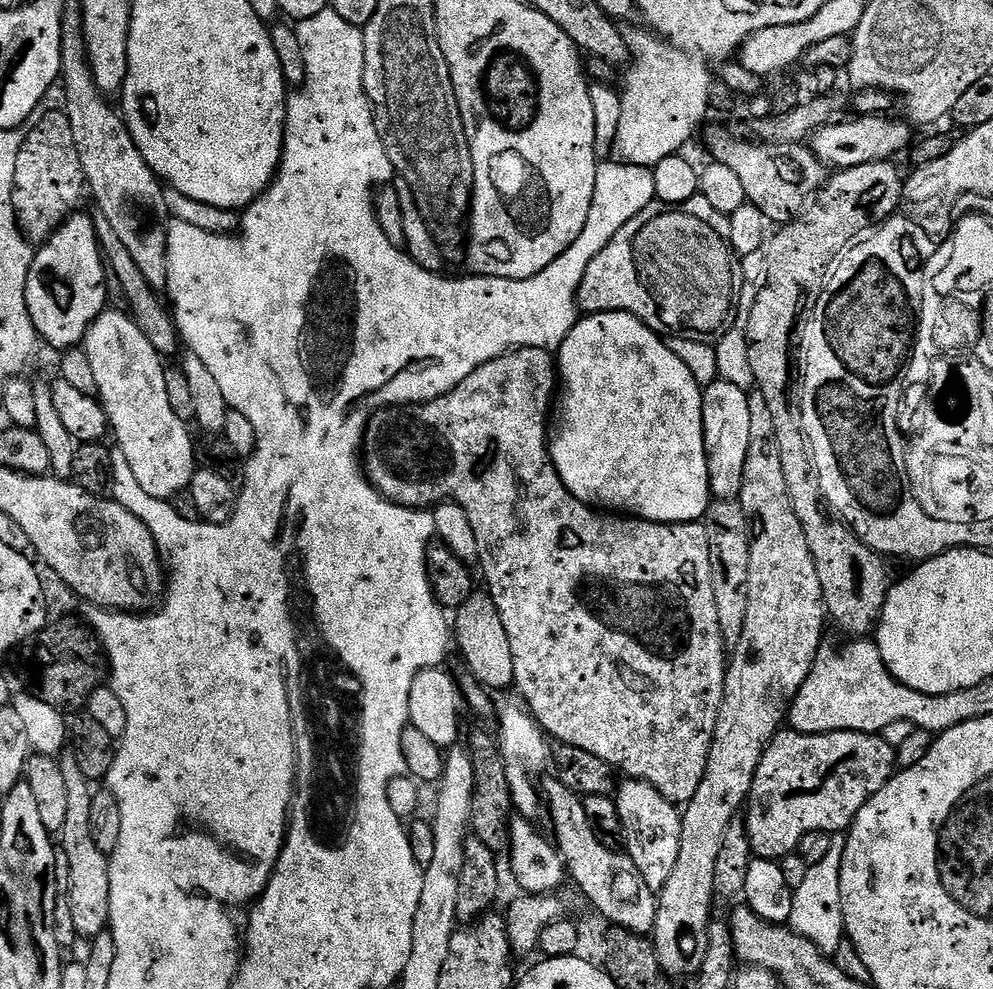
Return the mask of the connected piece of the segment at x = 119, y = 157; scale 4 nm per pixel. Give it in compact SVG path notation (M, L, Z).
M76 6L64 10L60 74L64 92L68 95L66 114L74 134L74 146L82 162L87 191L96 199L95 211L110 222L114 234L118 234L118 242L122 242L126 254L134 258L134 266L138 266L142 278L146 278L152 289L167 289L166 246L170 217L164 188L142 158L138 146L134 146L134 138L123 115L104 101L107 100L105 95L92 81L92 67L88 64L88 51L84 49L82 17Z

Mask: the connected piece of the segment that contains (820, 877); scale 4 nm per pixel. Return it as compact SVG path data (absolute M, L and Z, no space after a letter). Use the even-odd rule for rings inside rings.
M843 835L832 836L830 850L826 850L822 862L808 865L802 886L798 887L792 894L792 909L788 924L792 931L811 942L818 951L825 954L834 954L846 938L844 915L842 914L842 890L840 889L844 841Z

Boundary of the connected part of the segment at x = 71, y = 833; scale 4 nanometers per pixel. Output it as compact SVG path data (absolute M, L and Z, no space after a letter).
M71 754L59 757L62 778L66 778L66 826L62 833L64 839L64 852L62 848L62 860L68 863L68 893L66 899L70 910L70 922L74 926L77 937L95 938L98 933L108 928L108 861L109 857L94 846L94 838L90 838L90 806L94 795L93 785L78 770L78 762Z

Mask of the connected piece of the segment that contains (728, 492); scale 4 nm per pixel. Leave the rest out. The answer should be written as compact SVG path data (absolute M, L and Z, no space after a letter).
M717 379L703 389L702 422L708 455L708 491L717 500L734 500L742 490L746 450L750 450L750 402L745 389Z

